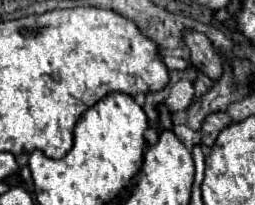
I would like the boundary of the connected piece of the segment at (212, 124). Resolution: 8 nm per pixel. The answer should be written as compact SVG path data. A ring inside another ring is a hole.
M212 113L212 115L208 115L208 117L204 119L204 123L202 123L202 129L200 129L202 143L204 143L206 147L212 147L214 141L216 141L216 137L218 137L218 133L220 133L224 127L228 127L230 123L232 123L232 121L230 121L230 117L228 117L226 113Z

